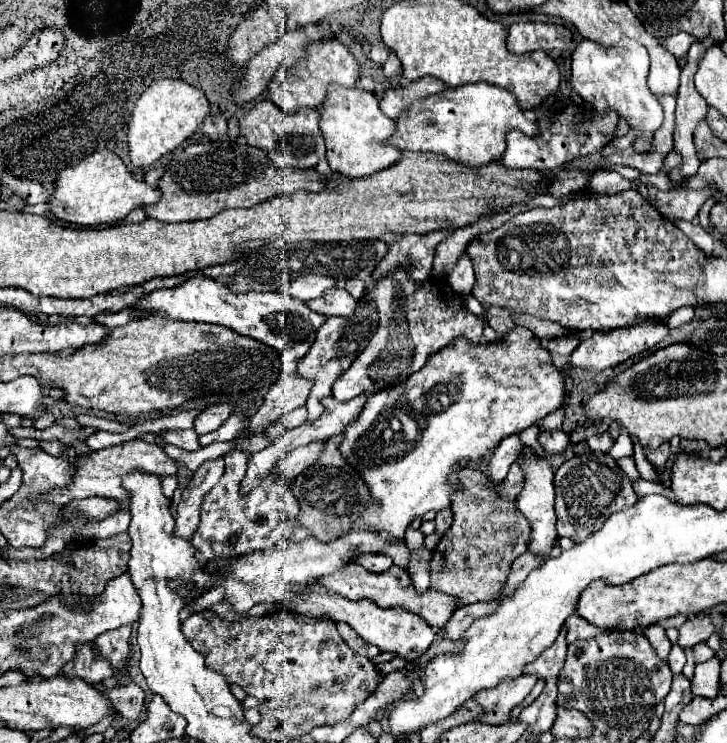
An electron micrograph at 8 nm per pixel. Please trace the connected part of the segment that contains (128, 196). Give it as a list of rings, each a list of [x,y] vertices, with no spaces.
[[[96,150],[82,158],[78,164],[64,168],[56,178],[56,190],[50,200],[50,210],[56,218],[78,226],[100,226],[122,222],[132,210],[154,204],[162,198],[158,188],[148,186],[144,180],[136,180],[120,156],[110,150]]]

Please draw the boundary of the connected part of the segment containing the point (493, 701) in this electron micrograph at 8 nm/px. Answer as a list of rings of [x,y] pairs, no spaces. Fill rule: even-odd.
[[[518,676],[514,680],[506,680],[506,684],[500,684],[498,688],[482,690],[472,696],[482,706],[482,718],[476,718],[474,722],[486,722],[486,724],[506,724],[510,722],[510,712],[522,704],[522,700],[532,692],[536,684],[536,676]]]

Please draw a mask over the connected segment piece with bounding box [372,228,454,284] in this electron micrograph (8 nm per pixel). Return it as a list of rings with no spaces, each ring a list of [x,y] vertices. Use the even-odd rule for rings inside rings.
[[[454,228],[434,230],[428,234],[398,234],[386,252],[386,256],[380,260],[380,264],[372,272],[372,284],[380,280],[380,276],[386,276],[394,264],[402,264],[408,268],[414,276],[414,280],[426,280],[432,270],[432,262],[436,256],[436,246],[448,238],[454,232]]]

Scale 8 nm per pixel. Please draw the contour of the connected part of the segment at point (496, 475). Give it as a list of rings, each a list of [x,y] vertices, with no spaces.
[[[514,434],[506,440],[502,440],[502,444],[498,444],[498,448],[494,450],[492,454],[492,460],[490,460],[490,478],[494,482],[502,482],[512,466],[512,462],[518,458],[518,452],[522,450],[522,442],[520,442],[520,436]]]

